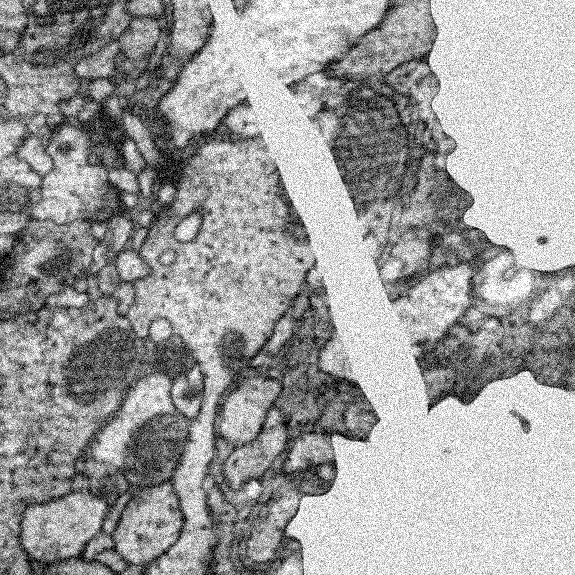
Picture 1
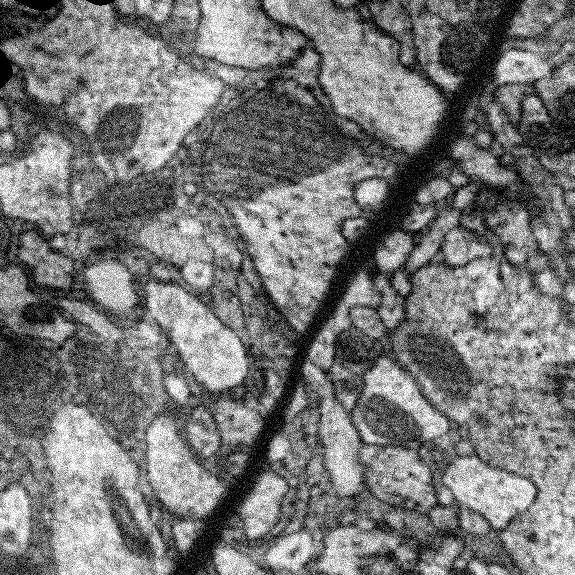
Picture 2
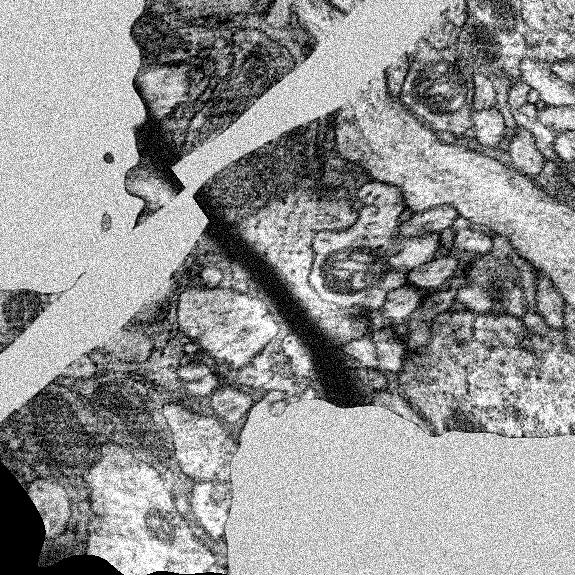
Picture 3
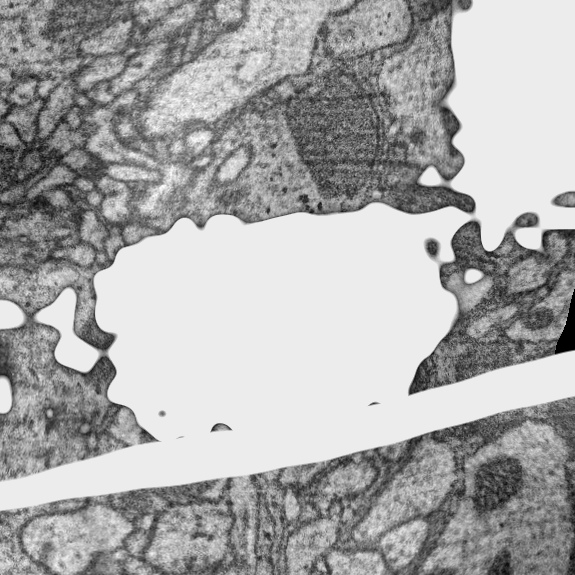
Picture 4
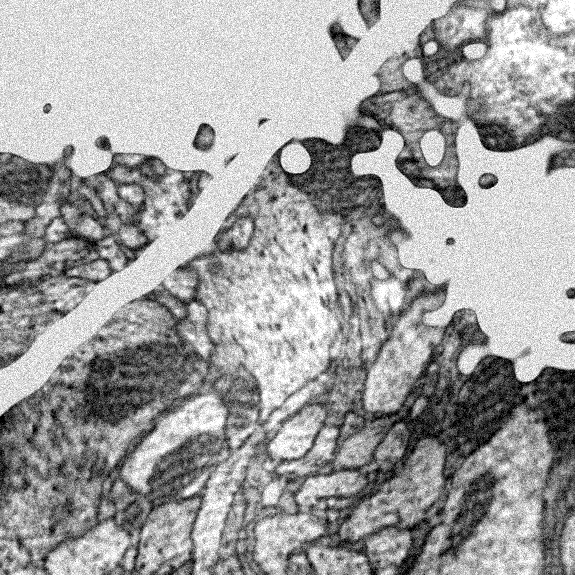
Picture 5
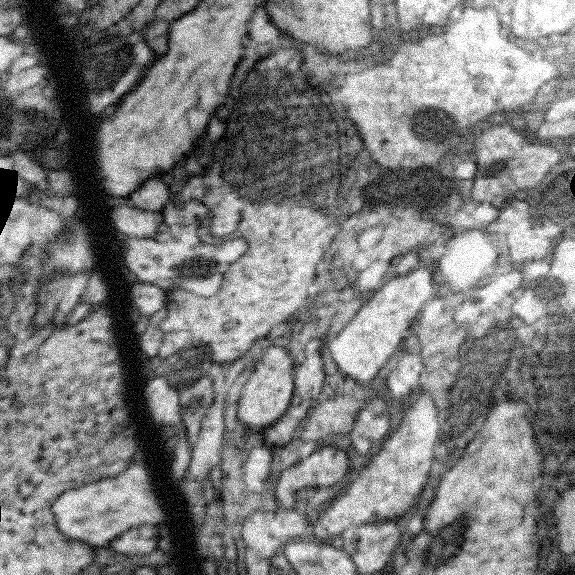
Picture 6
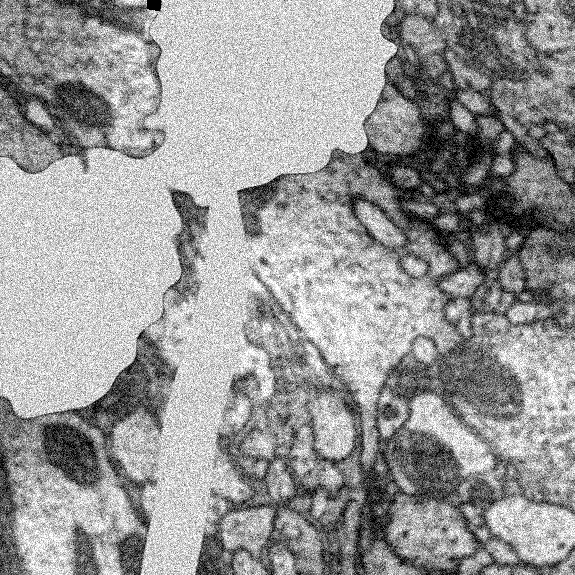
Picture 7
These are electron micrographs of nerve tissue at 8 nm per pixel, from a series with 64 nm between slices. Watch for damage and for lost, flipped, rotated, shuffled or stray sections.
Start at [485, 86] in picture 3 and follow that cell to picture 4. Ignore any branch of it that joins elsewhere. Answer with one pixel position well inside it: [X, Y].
[112, 41]

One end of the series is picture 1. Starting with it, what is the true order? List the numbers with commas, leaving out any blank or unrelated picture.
1, 7, 4, 5, 2, 6, 3

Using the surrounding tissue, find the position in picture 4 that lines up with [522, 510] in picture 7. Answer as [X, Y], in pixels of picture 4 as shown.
[87, 520]

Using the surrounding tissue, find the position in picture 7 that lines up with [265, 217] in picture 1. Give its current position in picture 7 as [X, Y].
[283, 218]

